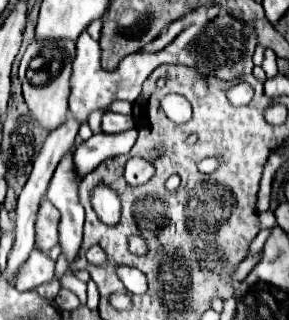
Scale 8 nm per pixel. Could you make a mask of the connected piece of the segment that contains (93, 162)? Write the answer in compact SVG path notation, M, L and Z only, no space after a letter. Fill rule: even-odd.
M133 128L122 133L115 133L115 135L99 133L99 135L93 135L91 139L83 141L81 145L77 145L77 149L73 153L73 163L75 163L77 175L85 177L101 161L105 161L109 157L117 157L117 155L127 155L127 151L131 151L131 147L135 143L123 143L123 141L135 141L137 136L137 128Z

